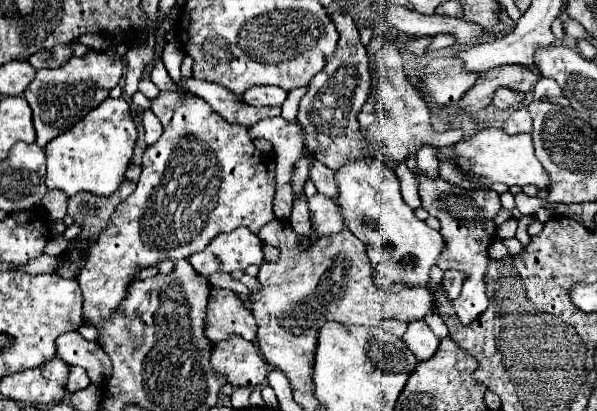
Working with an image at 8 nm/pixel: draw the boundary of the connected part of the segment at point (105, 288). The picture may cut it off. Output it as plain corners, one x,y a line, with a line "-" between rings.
160,91
156,99
152,99
152,113
160,119
162,127
164,127
164,133
162,137
152,145
148,147
148,151
144,153
144,159
142,159
142,175
140,175
140,181
136,185
136,191
126,197
126,201
122,201
116,209
116,213
112,215
112,221
110,225
102,231
102,235
98,237
98,241
90,247
90,255
88,255
88,261
84,265
84,269
80,271
78,275
78,283
82,287
82,295
84,295
84,323
88,325
100,325
104,321
108,321
110,317
114,317
114,313
118,313
118,305
120,301
126,297
128,293
128,287
130,283
134,281
134,277
140,273
140,269
144,267
154,267
156,263
164,261
164,259
188,259
192,253
198,253
202,251
216,235
220,233
228,233
228,231
234,231
238,227
248,227
252,233
258,235
258,229
262,229
262,225
270,223
274,219
274,211
272,211
272,199
275,195
275,168
276,161
270,160
270,158
264,157
262,151
258,151
248,135
248,127
244,125
232,125
228,123
222,115
218,115
202,97
198,95
192,95
192,93
184,93
184,91

